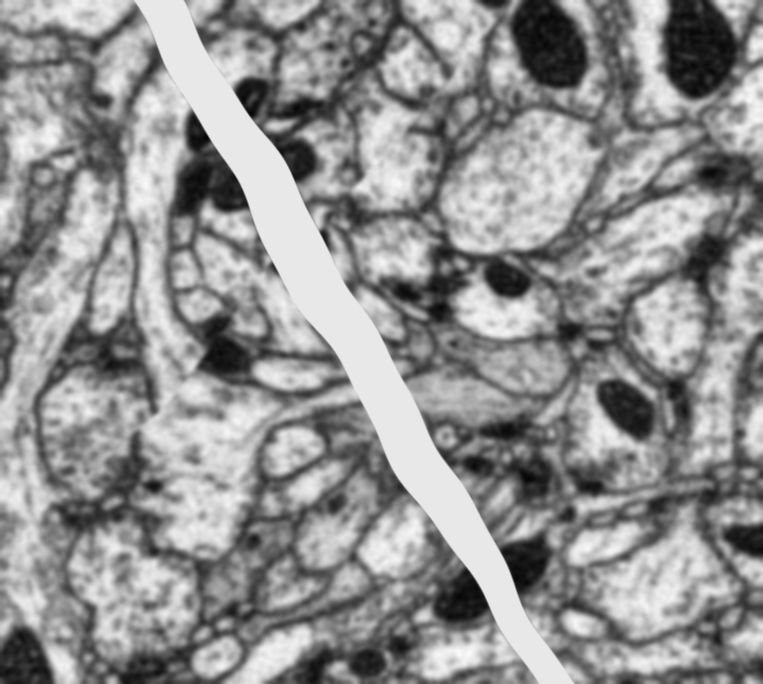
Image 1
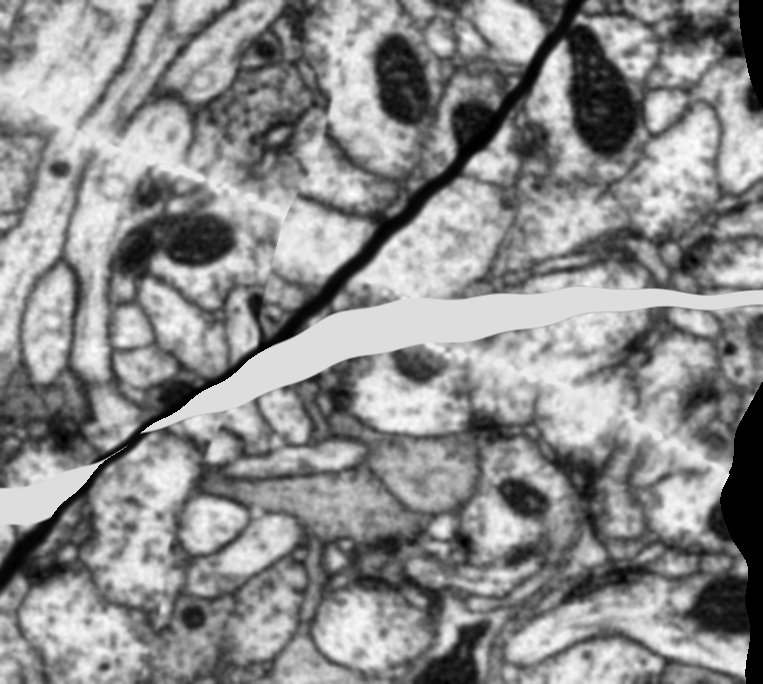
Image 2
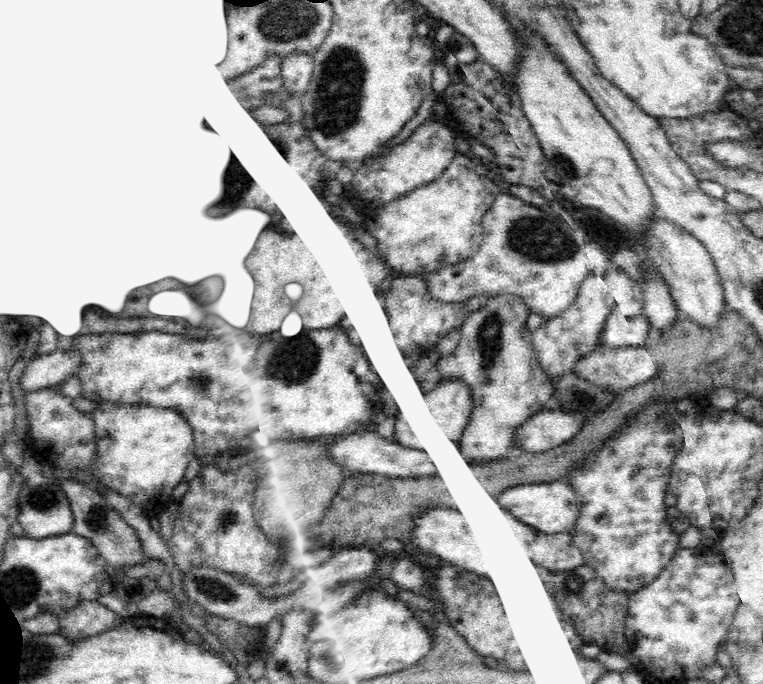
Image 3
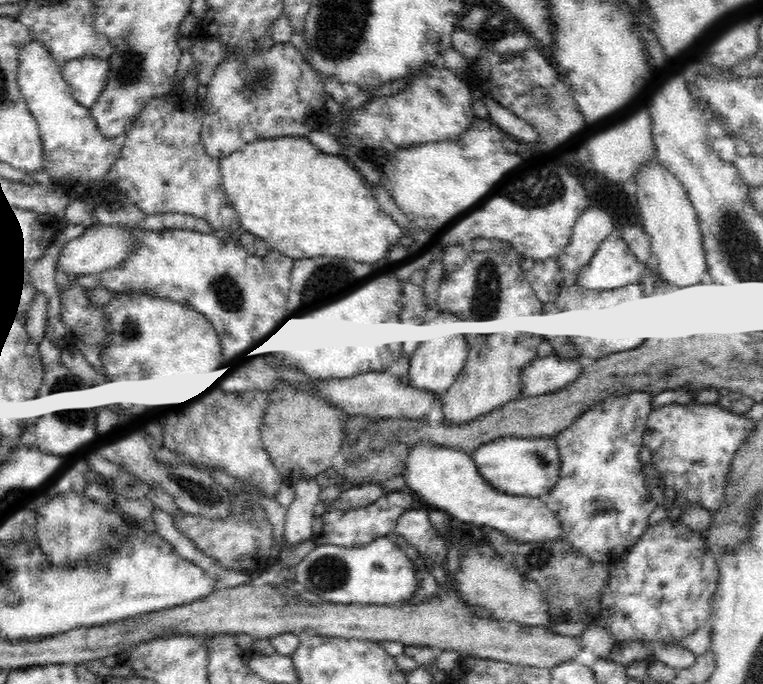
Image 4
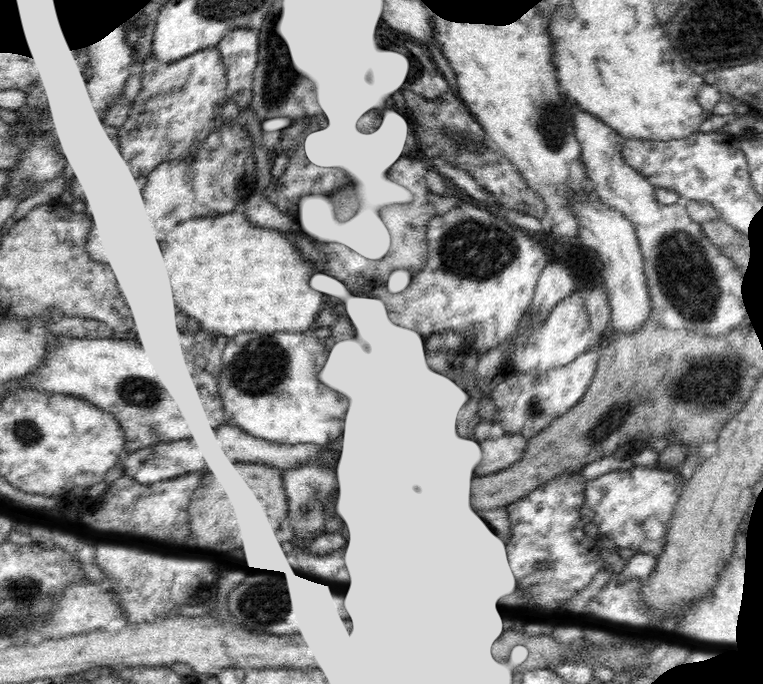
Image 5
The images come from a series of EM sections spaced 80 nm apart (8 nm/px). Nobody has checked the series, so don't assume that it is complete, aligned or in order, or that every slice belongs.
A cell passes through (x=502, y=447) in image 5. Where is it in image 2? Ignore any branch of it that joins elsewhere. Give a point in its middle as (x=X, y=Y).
(x=204, y=421)

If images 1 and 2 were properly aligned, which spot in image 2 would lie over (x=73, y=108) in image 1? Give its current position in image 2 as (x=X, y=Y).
(x=31, y=175)

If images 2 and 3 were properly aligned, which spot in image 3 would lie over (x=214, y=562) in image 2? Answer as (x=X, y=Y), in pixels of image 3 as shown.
(x=548, y=539)

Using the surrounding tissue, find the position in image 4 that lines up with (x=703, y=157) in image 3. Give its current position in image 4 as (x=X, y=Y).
(x=723, y=104)

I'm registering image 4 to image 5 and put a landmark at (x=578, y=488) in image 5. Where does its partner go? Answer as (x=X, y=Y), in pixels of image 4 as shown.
(x=637, y=421)

